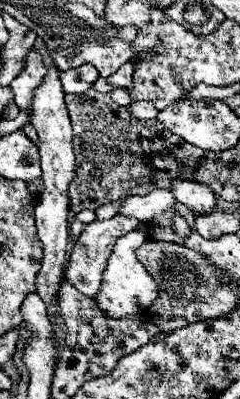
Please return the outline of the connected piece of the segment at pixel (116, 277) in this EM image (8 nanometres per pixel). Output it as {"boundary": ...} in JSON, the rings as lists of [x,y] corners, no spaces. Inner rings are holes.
{"boundary":[[[133,230],[128,234],[117,239],[113,251],[109,257],[107,267],[103,273],[103,280],[99,293],[95,295],[97,307],[101,309],[101,313],[105,317],[131,317],[137,313],[143,313],[151,307],[151,303],[157,299],[159,289],[157,283],[153,281],[153,277],[147,273],[147,269],[143,267],[135,255],[135,249],[140,247],[146,237],[140,234],[139,230]]]}

